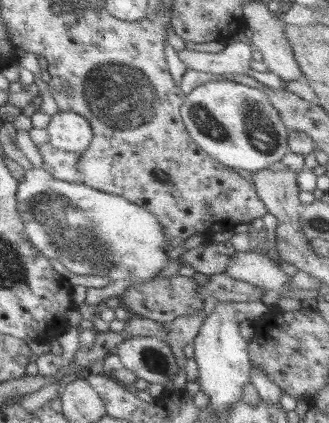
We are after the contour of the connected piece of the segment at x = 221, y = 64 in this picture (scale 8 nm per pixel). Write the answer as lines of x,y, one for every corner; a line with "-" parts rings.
232,43
226,44
226,48
219,52
199,52
197,50
176,50
179,58
185,62
188,69
200,70
201,72
210,72
213,74
248,74
248,70
252,69
249,66
251,62
251,52
254,50
253,46
247,44

